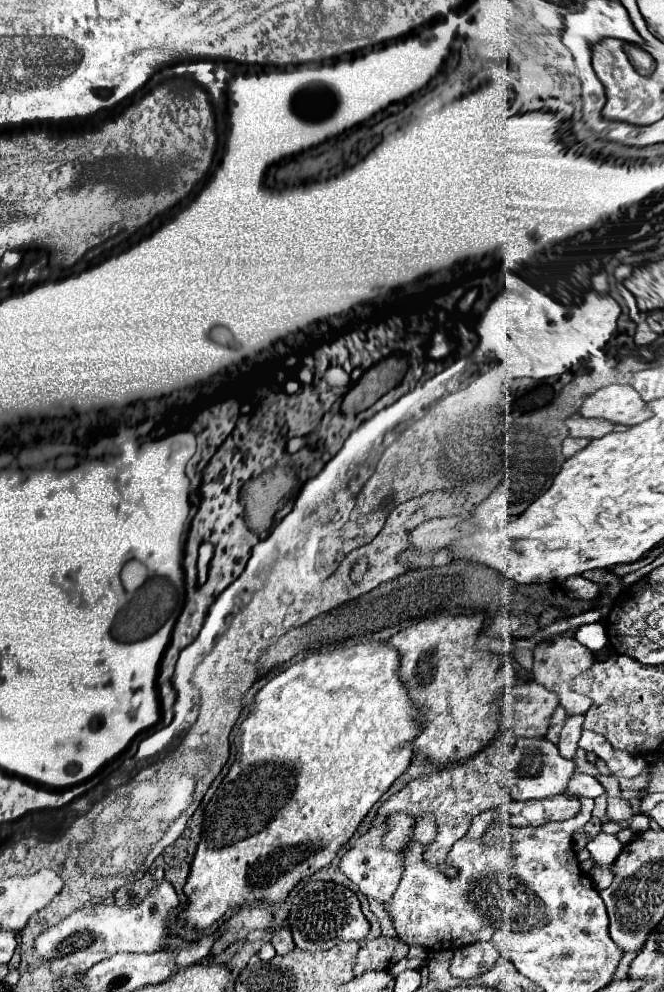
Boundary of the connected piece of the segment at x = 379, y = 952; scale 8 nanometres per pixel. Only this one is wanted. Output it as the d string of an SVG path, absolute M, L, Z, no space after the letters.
M377 937L363 945L357 953L355 963L355 975L361 975L365 971L377 971L377 969L389 969L399 959L407 957L409 945L403 943L399 937Z

